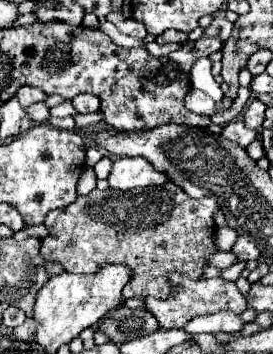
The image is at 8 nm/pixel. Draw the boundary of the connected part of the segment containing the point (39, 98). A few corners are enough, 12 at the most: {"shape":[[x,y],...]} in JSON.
{"shape":[[22,86],[16,92],[22,108],[44,102],[46,94],[32,86]]}

